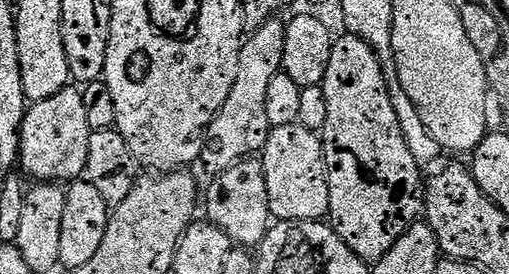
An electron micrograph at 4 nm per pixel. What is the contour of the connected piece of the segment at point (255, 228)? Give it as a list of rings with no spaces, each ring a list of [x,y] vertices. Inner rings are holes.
[[[241,157],[225,166],[214,170],[209,175],[210,179],[201,187],[201,199],[205,202],[204,218],[227,238],[234,239],[237,243],[257,245],[267,230],[265,219],[270,218],[261,164]]]

